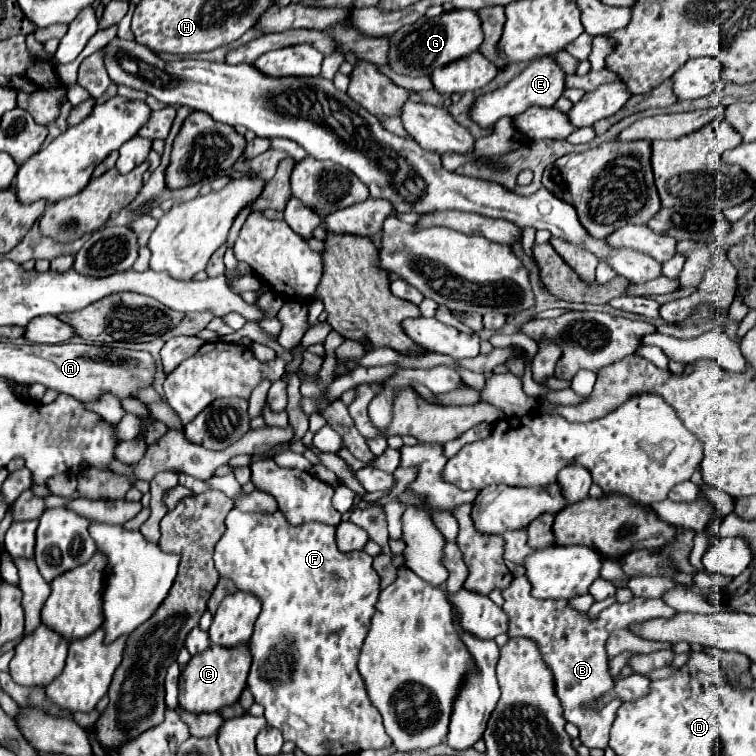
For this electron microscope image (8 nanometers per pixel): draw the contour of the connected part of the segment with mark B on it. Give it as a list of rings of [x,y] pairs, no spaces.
[[[514,577],[512,583],[502,591],[504,611],[510,617],[510,637],[526,637],[536,643],[542,653],[542,661],[548,665],[554,677],[554,693],[558,695],[564,719],[574,723],[580,729],[580,741],[588,749],[606,749],[608,747],[608,731],[612,727],[612,719],[616,717],[622,701],[612,699],[600,711],[586,709],[588,703],[598,701],[604,693],[608,693],[614,685],[612,675],[608,673],[608,655],[604,651],[604,643],[612,631],[618,627],[628,627],[632,623],[642,623],[656,617],[672,617],[676,611],[668,607],[662,599],[632,599],[628,603],[614,603],[600,613],[596,621],[590,621],[586,613],[574,611],[566,599],[534,599],[530,595],[530,587],[524,577]]]

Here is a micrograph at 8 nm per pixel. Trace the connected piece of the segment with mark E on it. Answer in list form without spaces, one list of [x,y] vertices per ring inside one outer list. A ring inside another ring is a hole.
[[[544,57],[544,59],[536,59],[532,61],[518,77],[514,77],[512,81],[508,81],[504,87],[498,87],[490,93],[482,93],[474,99],[468,115],[470,119],[482,127],[482,129],[490,129],[500,117],[510,117],[514,119],[516,115],[524,113],[528,107],[552,107],[562,91],[564,91],[564,77],[566,73],[554,63],[554,59],[550,57]]]

